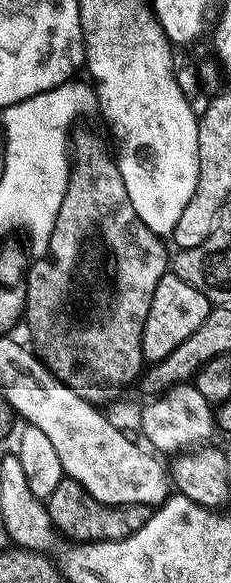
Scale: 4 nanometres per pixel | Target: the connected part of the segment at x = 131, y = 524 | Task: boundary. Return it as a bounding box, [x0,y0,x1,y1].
[46,477,153,544]

